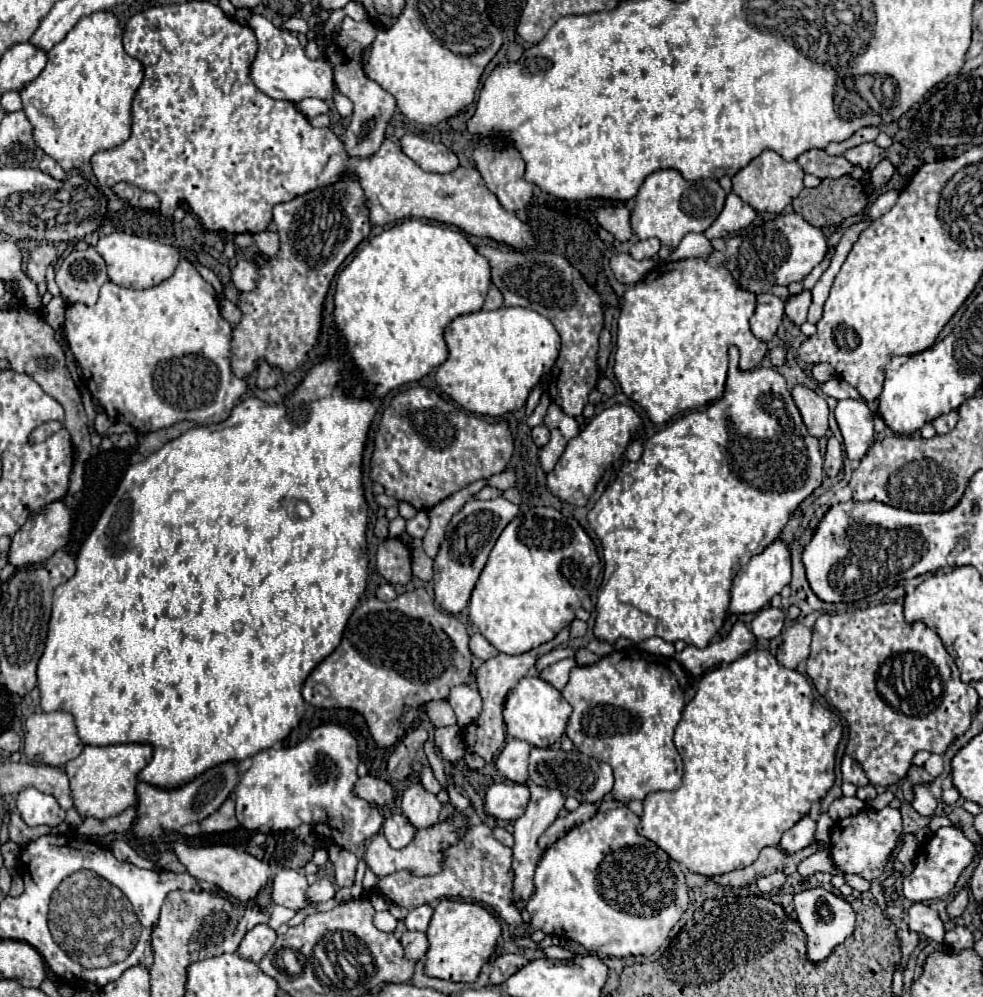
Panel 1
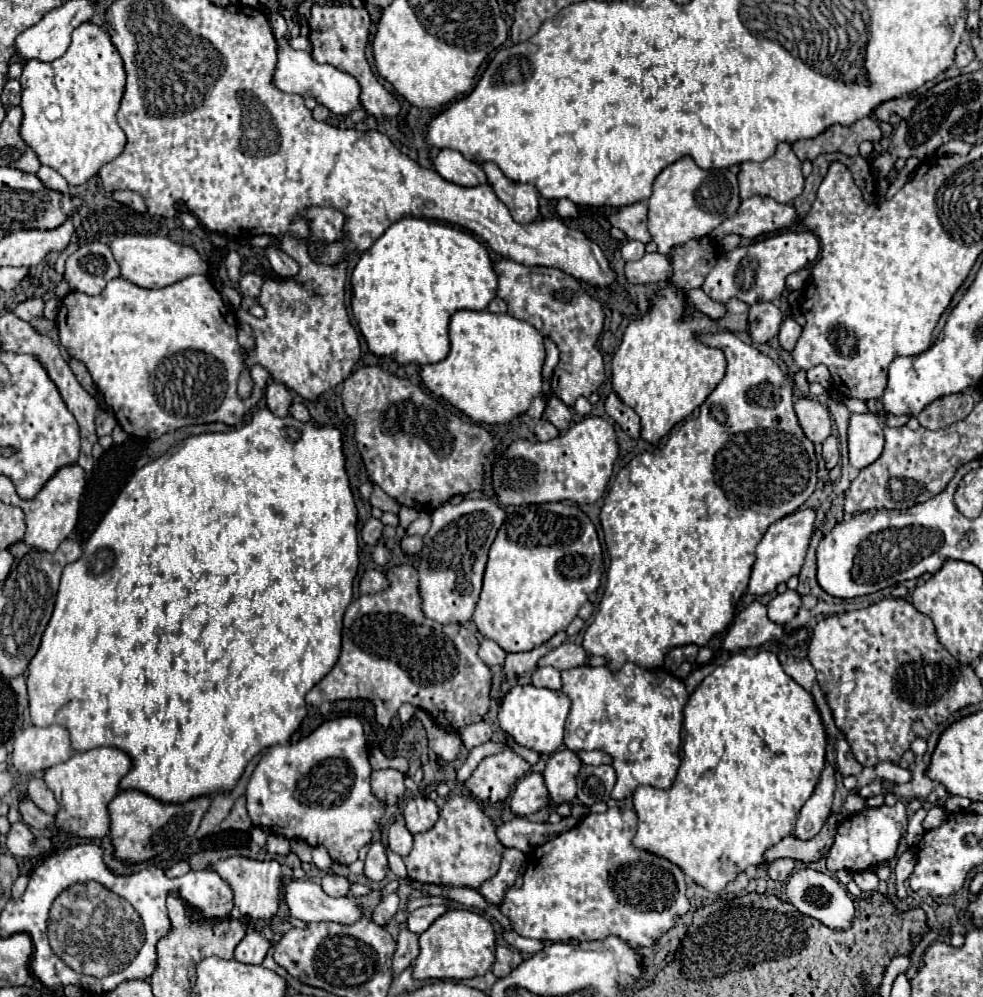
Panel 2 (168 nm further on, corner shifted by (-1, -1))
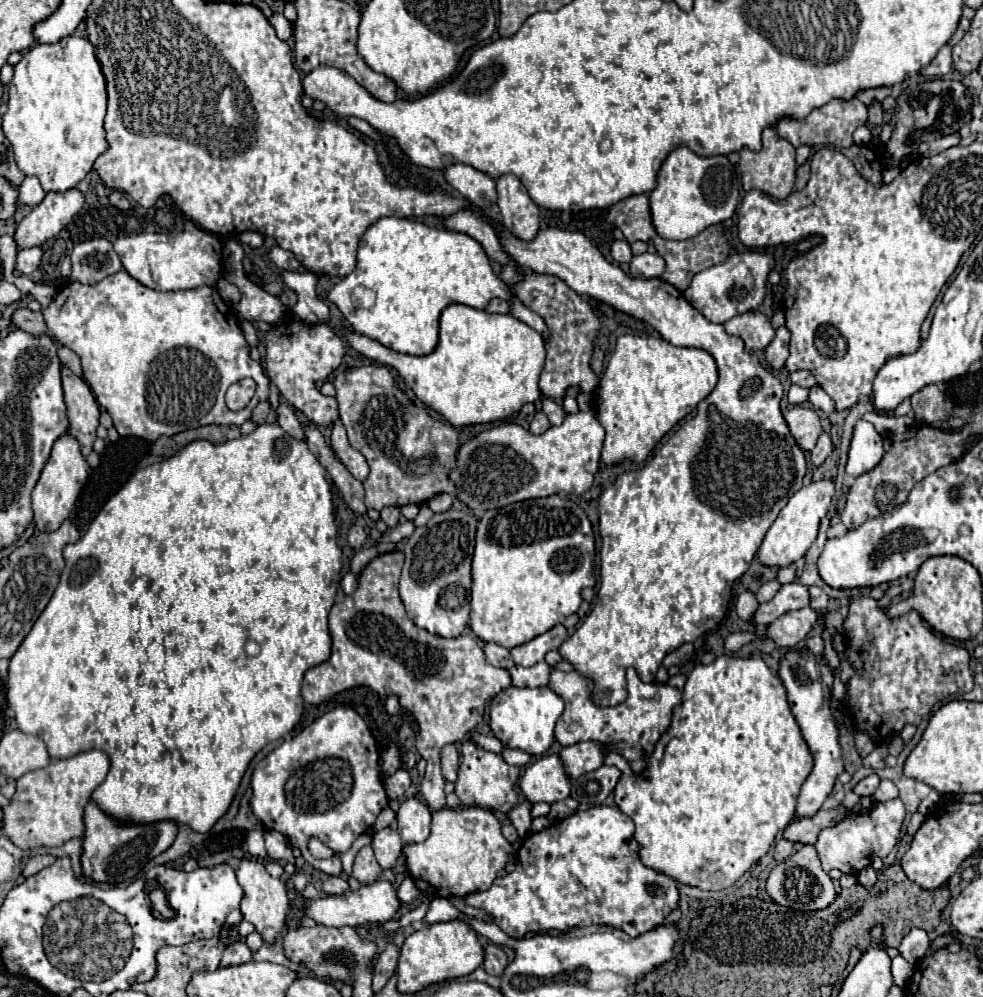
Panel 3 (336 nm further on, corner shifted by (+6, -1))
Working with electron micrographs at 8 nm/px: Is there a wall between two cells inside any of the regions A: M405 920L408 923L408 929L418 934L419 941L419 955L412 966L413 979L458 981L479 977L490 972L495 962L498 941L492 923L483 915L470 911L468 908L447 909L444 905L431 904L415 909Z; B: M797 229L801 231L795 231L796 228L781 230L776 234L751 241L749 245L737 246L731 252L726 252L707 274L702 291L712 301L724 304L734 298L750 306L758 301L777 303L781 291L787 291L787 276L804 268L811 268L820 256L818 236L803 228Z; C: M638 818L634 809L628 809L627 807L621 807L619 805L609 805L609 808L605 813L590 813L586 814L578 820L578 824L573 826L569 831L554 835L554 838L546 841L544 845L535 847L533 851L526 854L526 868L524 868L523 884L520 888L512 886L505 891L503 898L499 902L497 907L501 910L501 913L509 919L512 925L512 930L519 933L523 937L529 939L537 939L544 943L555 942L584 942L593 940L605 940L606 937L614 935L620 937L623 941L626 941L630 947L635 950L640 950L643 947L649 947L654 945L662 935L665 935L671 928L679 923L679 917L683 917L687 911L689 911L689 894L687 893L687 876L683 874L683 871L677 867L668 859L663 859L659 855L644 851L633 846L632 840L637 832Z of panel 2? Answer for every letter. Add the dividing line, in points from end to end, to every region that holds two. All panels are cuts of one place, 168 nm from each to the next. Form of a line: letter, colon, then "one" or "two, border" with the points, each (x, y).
A: two, border (448, 910), (433, 922), (418, 934)
B: one
C: one

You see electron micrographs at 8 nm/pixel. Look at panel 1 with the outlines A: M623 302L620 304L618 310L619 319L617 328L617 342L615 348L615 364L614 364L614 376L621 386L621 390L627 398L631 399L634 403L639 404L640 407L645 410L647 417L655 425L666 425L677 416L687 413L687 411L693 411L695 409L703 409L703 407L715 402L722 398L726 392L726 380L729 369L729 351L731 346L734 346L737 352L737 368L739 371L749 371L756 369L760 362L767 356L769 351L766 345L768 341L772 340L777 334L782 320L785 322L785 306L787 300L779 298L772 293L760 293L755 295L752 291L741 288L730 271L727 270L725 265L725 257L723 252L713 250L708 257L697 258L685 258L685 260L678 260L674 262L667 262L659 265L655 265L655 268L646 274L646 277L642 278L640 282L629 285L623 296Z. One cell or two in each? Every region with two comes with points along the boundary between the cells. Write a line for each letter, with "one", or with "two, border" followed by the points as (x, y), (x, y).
A: two, border (757, 295), (755, 309), (750, 318), (750, 330), (766, 343)

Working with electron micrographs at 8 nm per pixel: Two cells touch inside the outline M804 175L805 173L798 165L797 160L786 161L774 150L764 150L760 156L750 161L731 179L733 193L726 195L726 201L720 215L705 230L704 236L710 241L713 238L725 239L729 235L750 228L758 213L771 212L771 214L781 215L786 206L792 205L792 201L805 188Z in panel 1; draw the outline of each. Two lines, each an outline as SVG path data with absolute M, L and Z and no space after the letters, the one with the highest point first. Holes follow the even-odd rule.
M764 150L760 156L750 161L747 166L738 171L731 179L733 193L737 194L756 213L768 212L781 215L786 206L798 197L804 187L804 171L797 160L786 161L774 150Z
M735 193L726 195L724 207L720 215L708 229L705 230L704 236L710 241L713 238L727 238L729 235L739 233L747 228L750 228L752 222L757 217L756 211Z

